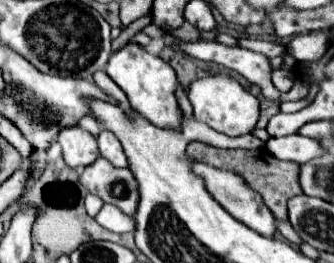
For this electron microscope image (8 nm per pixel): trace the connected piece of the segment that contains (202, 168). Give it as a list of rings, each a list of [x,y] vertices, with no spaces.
[[[193,161],[191,165],[193,173],[197,173],[203,183],[205,183],[205,189],[211,193],[211,197],[215,201],[219,201],[219,205],[231,213],[237,221],[245,223],[247,227],[251,227],[253,231],[265,235],[265,237],[273,237],[275,233],[275,217],[273,213],[269,211],[269,207],[263,205],[263,199],[259,193],[255,193],[253,189],[249,189],[249,185],[245,185],[245,181],[241,179],[239,173],[233,173],[233,171],[223,171],[223,169],[217,169],[217,167],[211,167],[211,165],[205,165],[205,163],[199,163],[199,161]]]

